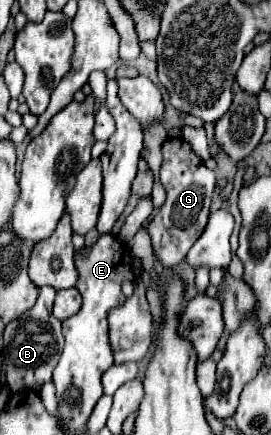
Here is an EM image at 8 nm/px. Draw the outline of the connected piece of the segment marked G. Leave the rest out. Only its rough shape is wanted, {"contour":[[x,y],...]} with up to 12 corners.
{"contour":[[182,137],[162,145],[166,201],[148,231],[176,267],[206,229],[216,175]]}

